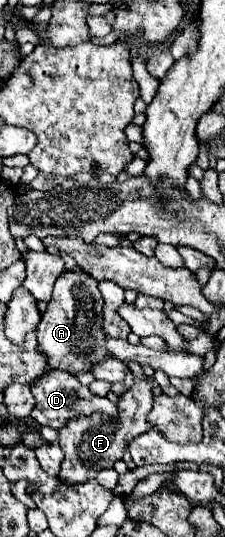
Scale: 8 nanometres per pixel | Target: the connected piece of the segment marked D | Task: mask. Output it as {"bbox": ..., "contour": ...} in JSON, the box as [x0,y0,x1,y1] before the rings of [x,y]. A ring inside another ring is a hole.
{"bbox":[31,371,117,429],"contour":[[[49,371],[43,377],[39,377],[33,387],[31,393],[35,397],[35,407],[31,411],[31,417],[39,423],[39,425],[49,425],[55,429],[61,429],[67,425],[67,421],[73,415],[91,415],[95,411],[105,411],[107,415],[115,417],[117,415],[117,405],[111,403],[107,397],[97,397],[89,391],[89,387],[81,385],[71,373],[65,371]]]}

